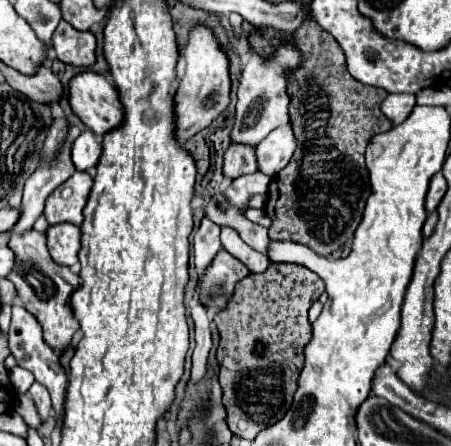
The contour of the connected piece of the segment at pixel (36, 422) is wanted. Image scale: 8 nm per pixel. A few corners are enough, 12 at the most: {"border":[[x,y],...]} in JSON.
{"border":[[28,394],[18,398],[16,412],[26,424],[42,424]]}

